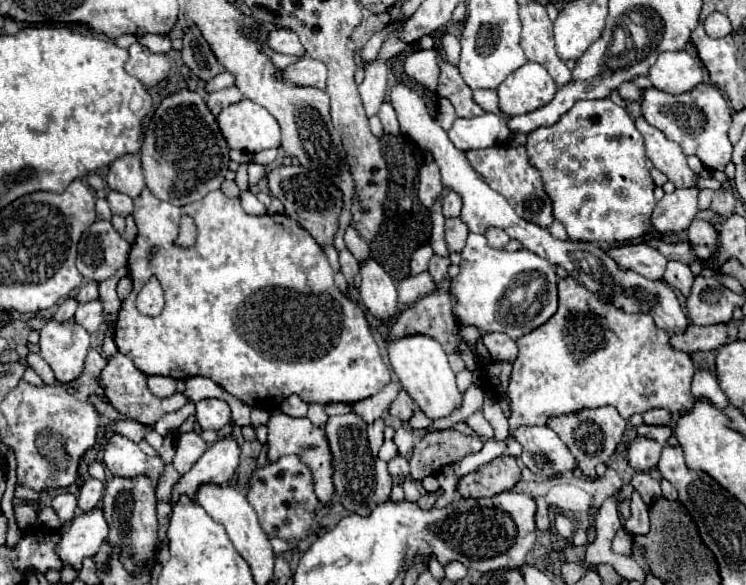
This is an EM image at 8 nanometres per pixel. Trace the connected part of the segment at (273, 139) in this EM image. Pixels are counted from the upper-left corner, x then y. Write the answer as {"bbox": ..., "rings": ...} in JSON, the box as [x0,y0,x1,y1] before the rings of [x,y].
{"bbox":[217,100,281,154],"rings":[[[251,100],[223,108],[217,120],[229,148],[255,154],[281,144],[281,130],[275,116]]]}

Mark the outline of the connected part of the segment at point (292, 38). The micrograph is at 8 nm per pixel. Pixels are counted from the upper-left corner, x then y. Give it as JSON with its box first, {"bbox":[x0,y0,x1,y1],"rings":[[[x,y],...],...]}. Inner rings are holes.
{"bbox":[267,28,305,56],"rings":[[[287,28],[273,30],[267,38],[267,46],[275,52],[281,52],[281,54],[295,54],[295,56],[305,54],[305,48],[299,42],[299,36],[293,30],[287,30]]]}

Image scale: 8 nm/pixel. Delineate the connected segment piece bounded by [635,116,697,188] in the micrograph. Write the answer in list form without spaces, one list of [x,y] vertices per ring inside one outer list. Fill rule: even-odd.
[[[643,116],[635,118],[637,130],[643,134],[647,158],[659,168],[677,188],[697,188],[697,174],[687,166],[687,158],[679,144],[669,140],[661,130],[649,126]]]

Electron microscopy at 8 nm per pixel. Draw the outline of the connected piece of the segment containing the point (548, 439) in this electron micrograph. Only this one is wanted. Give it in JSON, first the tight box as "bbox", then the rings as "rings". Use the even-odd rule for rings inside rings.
{"bbox":[513,426,577,476],"rings":[[[547,426],[517,428],[513,438],[523,446],[523,464],[537,476],[555,476],[577,468],[575,458],[567,452],[567,446]]]}

